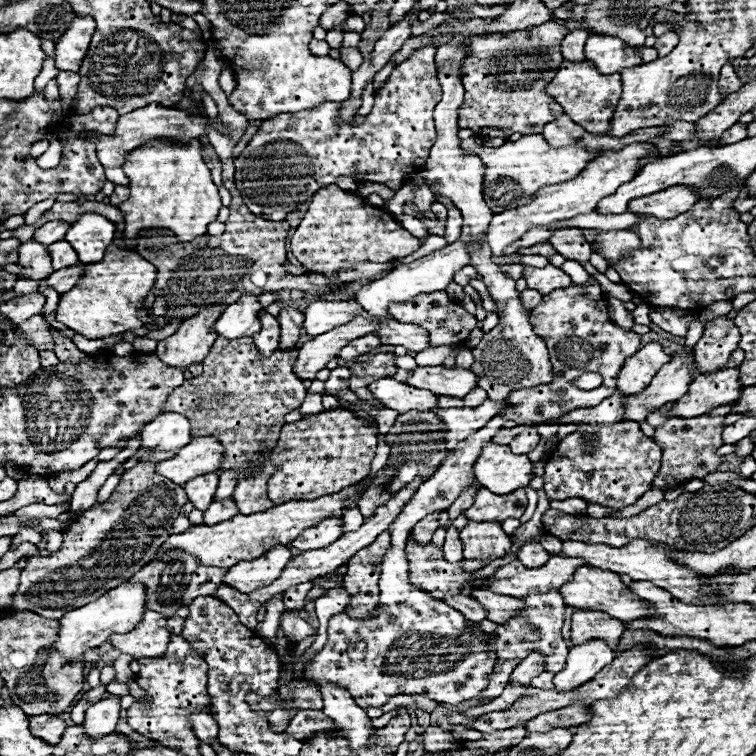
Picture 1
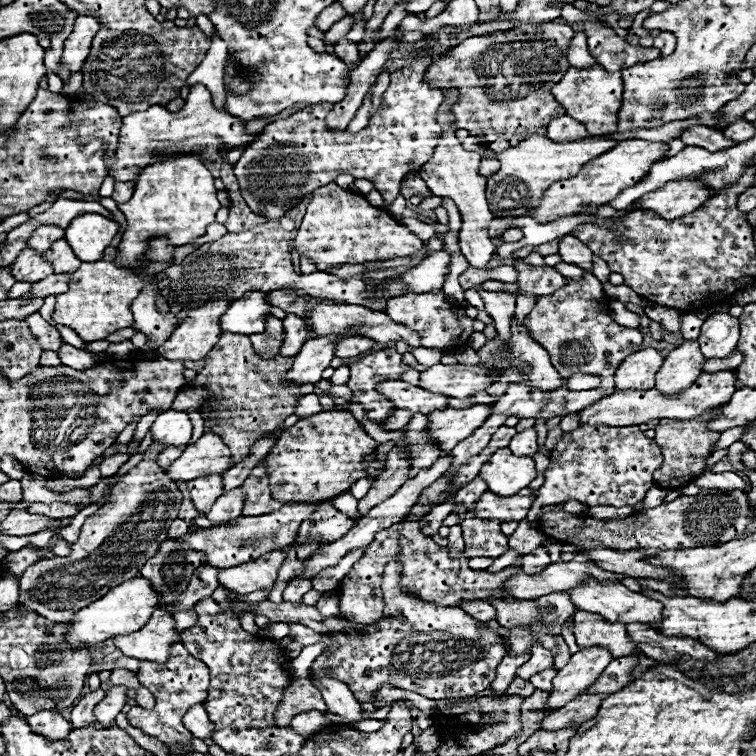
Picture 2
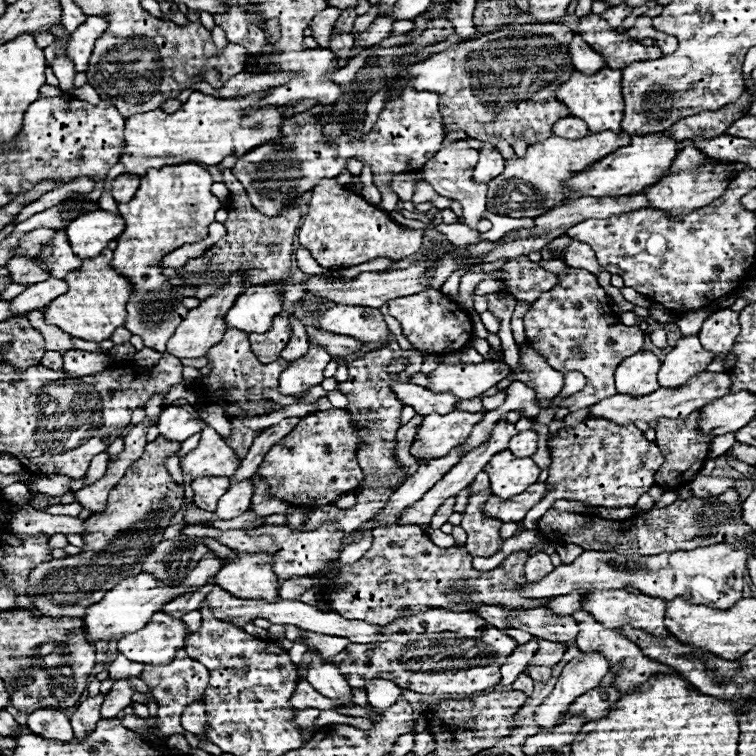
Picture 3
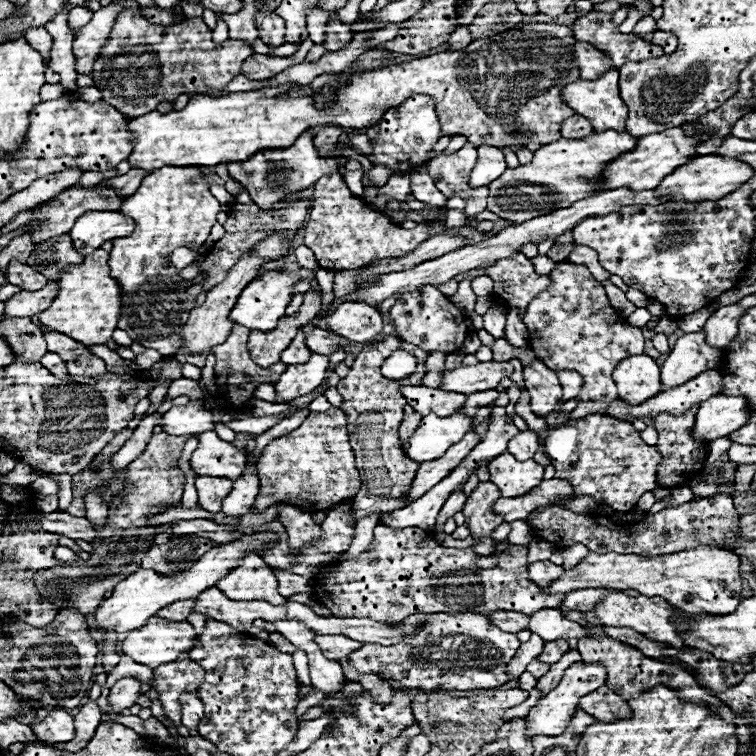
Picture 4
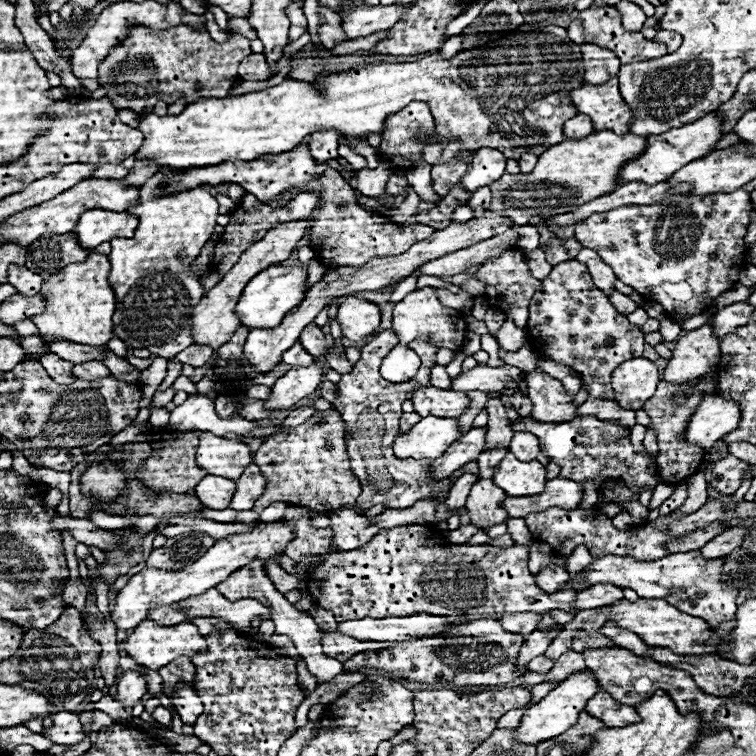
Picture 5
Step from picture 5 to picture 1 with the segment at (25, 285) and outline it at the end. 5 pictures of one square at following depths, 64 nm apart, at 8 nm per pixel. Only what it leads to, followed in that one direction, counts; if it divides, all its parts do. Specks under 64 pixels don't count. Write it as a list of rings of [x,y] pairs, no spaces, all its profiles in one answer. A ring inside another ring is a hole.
[[[28,240],[28,244],[22,244],[18,248],[18,266],[22,268],[18,278],[28,278],[28,280],[44,280],[54,272],[46,248],[42,248],[42,244],[34,240]]]

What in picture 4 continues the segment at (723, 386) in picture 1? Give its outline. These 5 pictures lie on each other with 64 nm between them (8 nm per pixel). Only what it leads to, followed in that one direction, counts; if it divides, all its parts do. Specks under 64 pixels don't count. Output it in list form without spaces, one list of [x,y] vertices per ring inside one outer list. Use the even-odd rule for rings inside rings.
[[[710,370],[710,372],[702,372],[702,376],[696,376],[694,380],[678,386],[678,388],[670,388],[666,392],[660,392],[658,396],[646,400],[644,404],[638,406],[630,406],[624,404],[622,400],[614,400],[608,408],[608,414],[614,418],[624,420],[628,414],[634,418],[640,416],[656,416],[660,412],[670,412],[674,416],[686,412],[692,404],[700,404],[710,396],[716,396],[722,392],[722,376],[718,370]]]

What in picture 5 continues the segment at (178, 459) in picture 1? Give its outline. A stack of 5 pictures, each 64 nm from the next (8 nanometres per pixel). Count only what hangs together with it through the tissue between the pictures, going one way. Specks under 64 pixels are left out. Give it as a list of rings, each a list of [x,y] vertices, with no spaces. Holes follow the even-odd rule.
[[[206,432],[200,438],[200,446],[196,450],[198,466],[206,468],[208,474],[226,476],[230,480],[238,480],[248,464],[252,464],[252,450],[242,440],[228,440],[222,436],[214,436]]]

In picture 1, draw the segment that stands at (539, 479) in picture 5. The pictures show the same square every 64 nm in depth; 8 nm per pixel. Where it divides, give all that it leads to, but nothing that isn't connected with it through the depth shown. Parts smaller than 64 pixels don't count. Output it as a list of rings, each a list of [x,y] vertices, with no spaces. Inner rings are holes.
[[[488,442],[474,464],[476,480],[494,494],[510,494],[534,478],[528,456],[512,454],[508,446]]]

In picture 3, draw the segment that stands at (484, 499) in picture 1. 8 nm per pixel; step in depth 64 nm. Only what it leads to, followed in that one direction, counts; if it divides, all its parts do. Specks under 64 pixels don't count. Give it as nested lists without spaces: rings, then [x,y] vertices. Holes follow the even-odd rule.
[[[536,482],[526,492],[522,492],[522,496],[514,496],[510,500],[490,496],[490,500],[484,504],[484,514],[498,518],[502,522],[522,522],[526,512],[532,506],[536,506],[546,496],[548,490],[550,488],[546,486],[546,482]]]

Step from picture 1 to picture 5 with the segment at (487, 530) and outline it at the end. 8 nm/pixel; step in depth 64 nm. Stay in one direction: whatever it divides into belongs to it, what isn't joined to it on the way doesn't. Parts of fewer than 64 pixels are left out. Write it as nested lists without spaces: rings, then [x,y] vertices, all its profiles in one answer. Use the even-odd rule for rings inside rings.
[[[480,478],[474,488],[470,490],[466,508],[472,518],[472,524],[478,526],[480,530],[500,524],[508,518],[508,512],[502,508],[506,494],[502,488],[498,488],[490,478]]]

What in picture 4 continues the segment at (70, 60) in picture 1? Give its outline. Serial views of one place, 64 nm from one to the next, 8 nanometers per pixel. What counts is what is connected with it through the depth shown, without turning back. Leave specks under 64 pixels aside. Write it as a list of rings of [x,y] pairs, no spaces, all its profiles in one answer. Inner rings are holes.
[[[110,4],[94,12],[92,20],[80,28],[80,34],[74,38],[74,56],[76,56],[76,72],[90,76],[94,72],[94,60],[100,56],[102,46],[108,42],[110,32],[114,28],[116,16],[124,8],[120,4]]]

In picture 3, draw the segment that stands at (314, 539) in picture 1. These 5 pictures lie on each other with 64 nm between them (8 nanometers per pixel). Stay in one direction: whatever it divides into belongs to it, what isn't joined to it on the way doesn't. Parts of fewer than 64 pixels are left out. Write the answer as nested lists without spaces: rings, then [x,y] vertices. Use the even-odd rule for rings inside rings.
[[[390,342],[382,348],[370,350],[364,356],[356,358],[350,362],[348,370],[350,376],[346,382],[338,384],[338,390],[342,394],[348,396],[348,406],[346,410],[352,414],[352,424],[358,430],[358,438],[360,438],[360,448],[358,448],[358,464],[364,470],[364,480],[362,480],[362,490],[356,496],[356,506],[354,510],[334,510],[334,506],[326,506],[326,508],[316,508],[308,514],[308,522],[306,528],[308,530],[316,530],[326,522],[334,522],[340,528],[344,528],[344,532],[352,532],[356,530],[362,522],[370,520],[374,516],[374,512],[382,512],[384,504],[390,500],[392,492],[396,492],[398,486],[402,486],[402,482],[408,478],[406,472],[402,470],[402,466],[396,460],[396,432],[400,428],[400,414],[402,414],[402,400],[396,398],[396,394],[392,392],[392,384],[394,382],[410,382],[414,374],[420,372],[422,366],[422,354],[416,348],[410,350],[402,350],[398,346],[398,342]],[[394,358],[408,358],[410,360],[410,368],[406,368],[402,374],[388,374],[384,372],[384,366],[394,360]]]

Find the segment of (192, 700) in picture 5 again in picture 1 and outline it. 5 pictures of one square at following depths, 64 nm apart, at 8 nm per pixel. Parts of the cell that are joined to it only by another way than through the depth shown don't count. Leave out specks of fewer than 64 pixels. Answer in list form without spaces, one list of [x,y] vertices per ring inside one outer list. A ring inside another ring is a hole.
[[[206,712],[190,714],[190,726],[196,732],[198,740],[202,740],[202,742],[216,740],[216,736],[218,736],[218,724],[214,724],[214,718]]]

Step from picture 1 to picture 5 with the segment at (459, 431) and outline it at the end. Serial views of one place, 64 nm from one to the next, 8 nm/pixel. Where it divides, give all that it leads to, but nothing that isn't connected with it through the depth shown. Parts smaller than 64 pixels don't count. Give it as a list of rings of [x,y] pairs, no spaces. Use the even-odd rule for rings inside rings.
[[[426,416],[408,432],[394,438],[394,454],[400,460],[436,460],[458,440],[458,420]]]

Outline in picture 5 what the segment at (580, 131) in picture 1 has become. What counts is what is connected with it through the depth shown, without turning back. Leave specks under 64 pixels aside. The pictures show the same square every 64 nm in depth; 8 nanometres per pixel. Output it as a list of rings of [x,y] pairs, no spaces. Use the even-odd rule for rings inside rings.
[[[576,114],[574,118],[570,118],[566,124],[564,124],[564,134],[568,138],[584,138],[588,134],[592,134],[594,128],[592,128],[592,120],[586,116],[586,114]]]

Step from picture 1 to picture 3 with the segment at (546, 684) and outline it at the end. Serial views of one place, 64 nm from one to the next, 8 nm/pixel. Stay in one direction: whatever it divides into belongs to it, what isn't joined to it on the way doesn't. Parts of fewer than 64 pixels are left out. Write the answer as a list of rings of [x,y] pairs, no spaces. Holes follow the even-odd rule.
[[[532,666],[528,676],[534,680],[534,682],[548,682],[550,680],[550,668],[544,668],[544,666]]]

